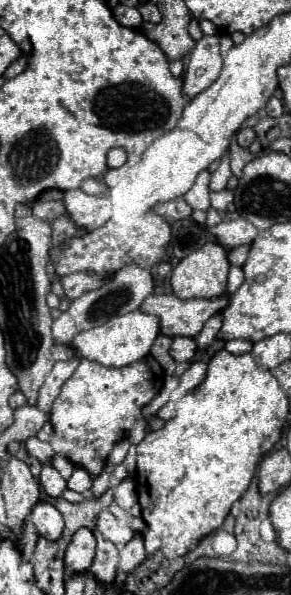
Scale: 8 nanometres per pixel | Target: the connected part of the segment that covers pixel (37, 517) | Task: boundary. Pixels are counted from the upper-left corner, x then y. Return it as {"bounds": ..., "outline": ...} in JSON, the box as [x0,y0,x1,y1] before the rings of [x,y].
{"bounds":[31,502,63,540],"outline":[[[39,502],[33,508],[31,522],[37,526],[37,532],[47,540],[57,540],[63,532],[63,516],[49,502]]]}

